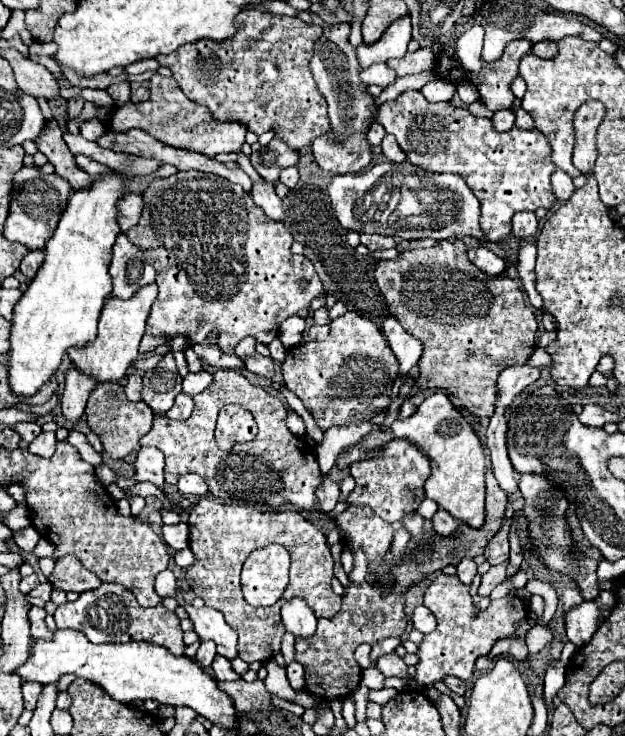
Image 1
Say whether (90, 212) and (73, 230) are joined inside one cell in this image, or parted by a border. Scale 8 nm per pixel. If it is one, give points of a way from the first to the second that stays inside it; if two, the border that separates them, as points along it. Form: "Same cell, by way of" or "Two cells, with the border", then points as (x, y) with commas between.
Same cell, by way of (82, 221)

